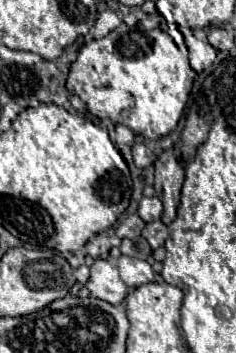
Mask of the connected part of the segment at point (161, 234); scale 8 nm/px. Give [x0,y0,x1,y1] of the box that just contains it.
[143,220,169,250]

